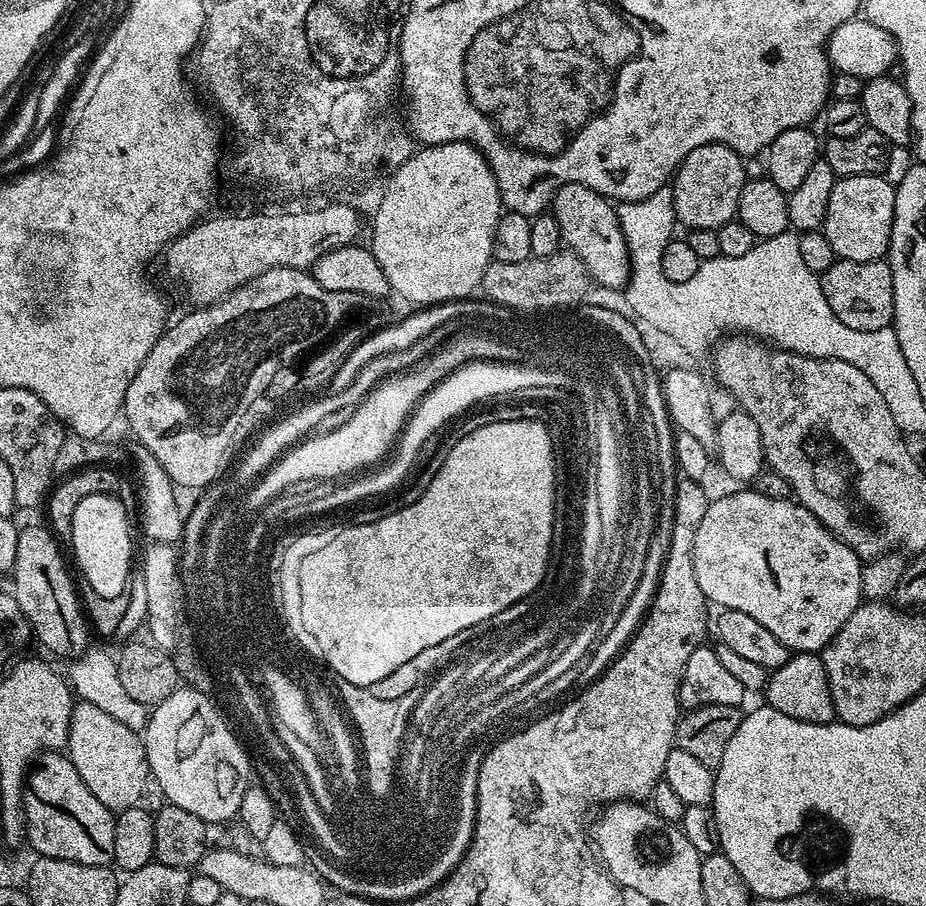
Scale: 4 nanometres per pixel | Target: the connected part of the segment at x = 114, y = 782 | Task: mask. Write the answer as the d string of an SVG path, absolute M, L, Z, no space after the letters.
M87 702L73 707L66 752L78 774L82 774L82 782L86 782L86 786L90 786L92 793L108 808L123 810L141 803L140 795L150 783L145 747L135 731L111 717L106 710Z

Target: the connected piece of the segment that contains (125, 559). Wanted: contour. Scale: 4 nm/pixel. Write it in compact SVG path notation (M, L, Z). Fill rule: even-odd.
M101 494L82 498L78 502L78 510L74 510L74 522L72 523L72 552L76 555L76 564L84 575L84 580L89 584L91 591L97 596L123 596L128 584L128 571L132 568L132 528L128 525L128 512L123 500L117 500L115 496Z

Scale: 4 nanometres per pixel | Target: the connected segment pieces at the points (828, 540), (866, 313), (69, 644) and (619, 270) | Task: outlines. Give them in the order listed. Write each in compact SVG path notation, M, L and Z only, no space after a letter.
M755 490L736 492L733 496L722 497L721 500L713 499L698 526L692 553L694 554L694 574L698 578L698 586L711 603L713 600L714 603L720 604L721 609L733 608L742 610L742 614L750 614L750 618L762 622L762 626L766 626L766 630L770 630L770 634L774 634L774 638L778 638L778 642L782 642L796 654L801 652L816 654L823 650L836 637L838 630L846 622L846 618L850 618L850 614L854 614L854 610L862 603L860 591L862 561L856 555L856 551L849 544L842 543L829 528L824 527L821 520L814 518L814 514L810 514L810 510L806 510L799 502L793 502L791 499L775 500L758 494Z
M837 258L819 279L830 309L851 329L876 331L893 323L894 278L891 266L883 259L854 262Z
M32 524L29 528L26 526L20 528L20 534L18 536L18 554L16 555L16 562L12 567L12 571L10 573L10 579L12 579L12 585L10 585L11 591L14 593L16 597L16 601L18 602L18 606L22 610L22 614L28 620L28 625L32 627L32 634L33 637L38 641L41 640L42 643L45 644L46 647L49 648L50 651L53 652L56 656L68 656L67 658L77 658L79 656L83 656L86 649L89 647L88 643L88 632L90 636L90 625L86 619L86 613L82 607L82 600L81 597L78 595L76 597L76 588L72 585L72 580L68 577L68 568L64 565L64 556L60 553L60 548L58 545L57 537L53 535L51 531L47 527L41 526L39 528L38 525Z
M564 184L553 196L550 211L562 226L564 244L584 263L591 283L623 289L629 281L629 253L613 201L581 184Z

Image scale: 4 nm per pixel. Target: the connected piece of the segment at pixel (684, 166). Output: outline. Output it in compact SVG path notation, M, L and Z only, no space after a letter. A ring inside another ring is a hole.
M703 144L698 150L690 150L688 157L680 163L670 184L672 206L675 219L685 224L685 229L720 228L726 222L737 219L738 198L742 198L742 190L746 183L745 161L739 152L727 148L725 144Z

